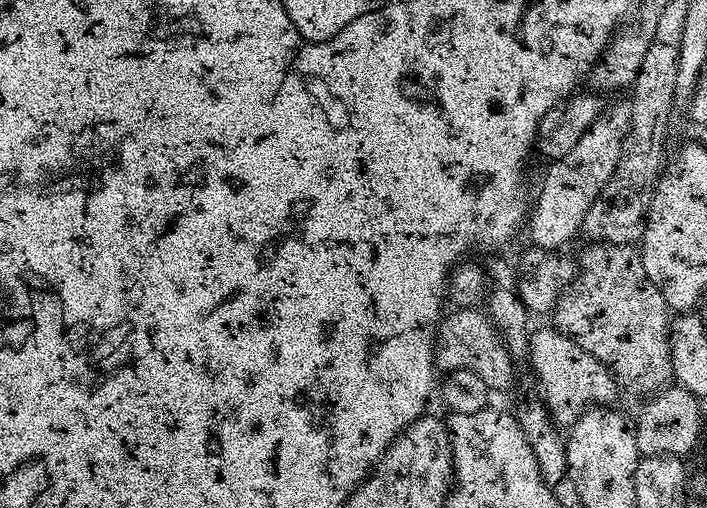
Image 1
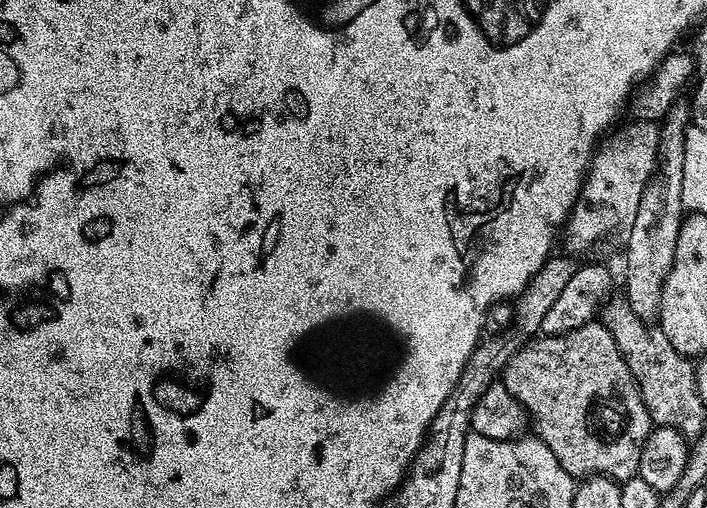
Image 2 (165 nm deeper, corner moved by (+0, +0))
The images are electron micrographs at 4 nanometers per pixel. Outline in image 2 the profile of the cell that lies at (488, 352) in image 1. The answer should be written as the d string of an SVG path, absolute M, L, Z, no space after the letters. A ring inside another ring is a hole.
M589 322L578 326L572 332L562 333L560 336L537 335L510 357L502 373L502 382L506 386L506 390L510 390L510 394L514 394L514 398L518 398L520 405L528 412L528 419L535 435L542 442L546 442L546 446L550 446L550 450L554 450L554 458L558 458L558 462L562 462L562 470L566 470L566 474L570 474L573 478L609 476L612 480L623 482L632 479L639 473L640 459L654 425L646 410L646 402L642 402L640 383L632 376L630 366L626 366L626 358L622 358L622 354L618 350L618 342L614 342L610 330L602 322Z

